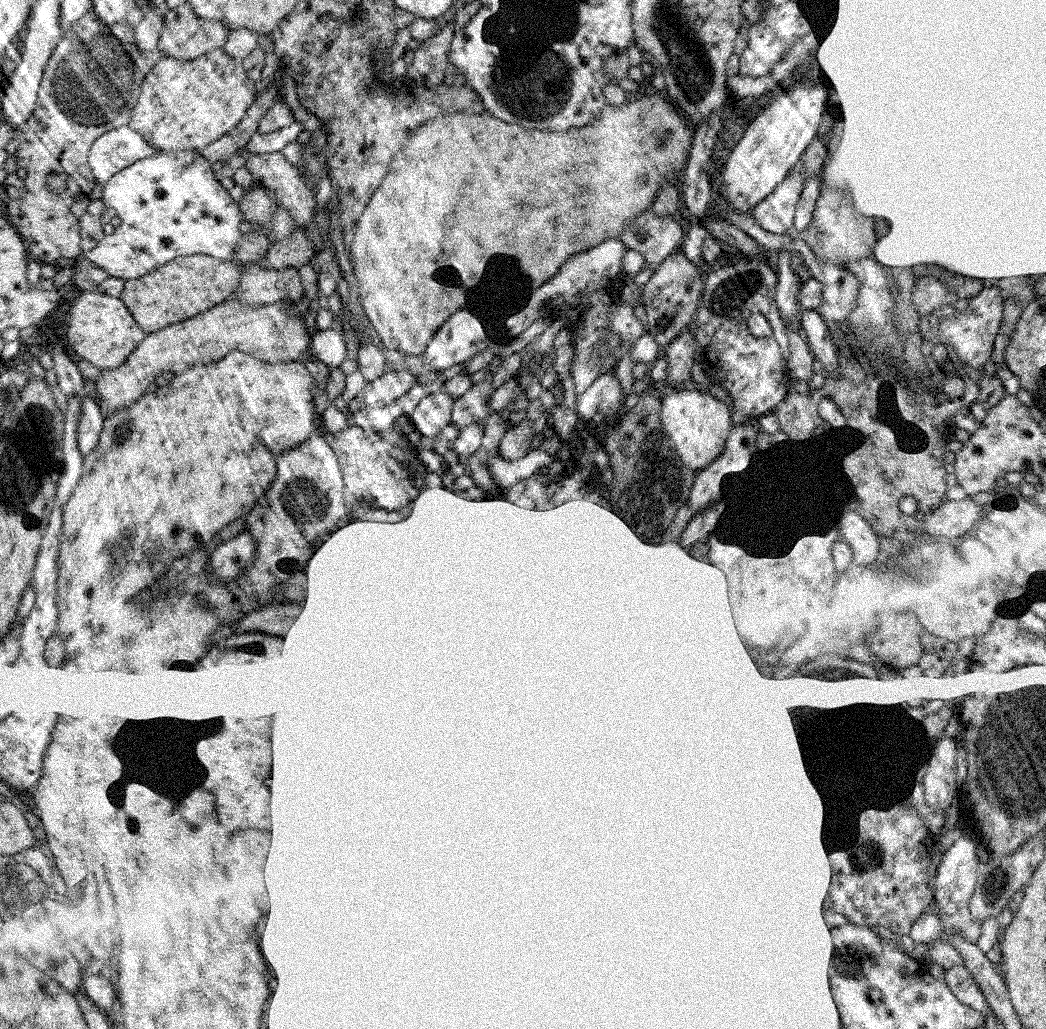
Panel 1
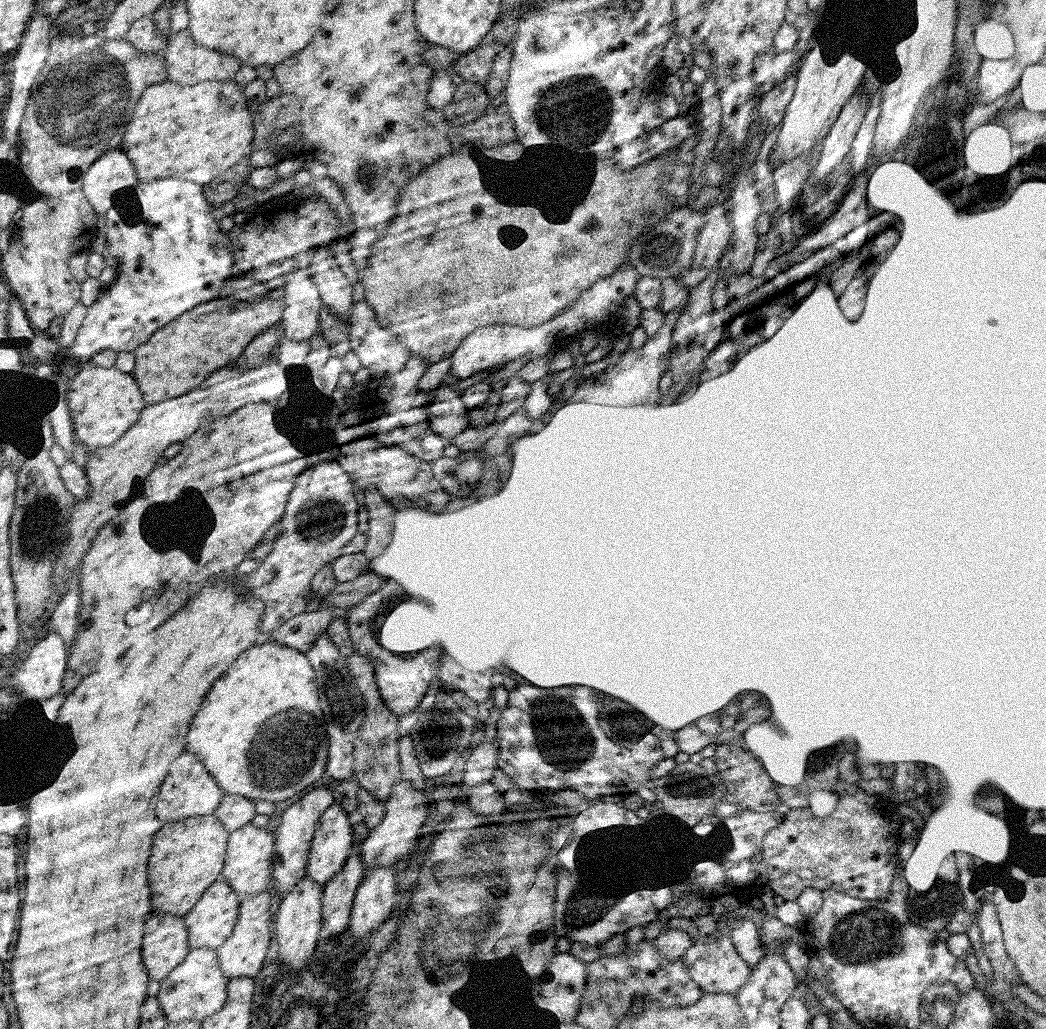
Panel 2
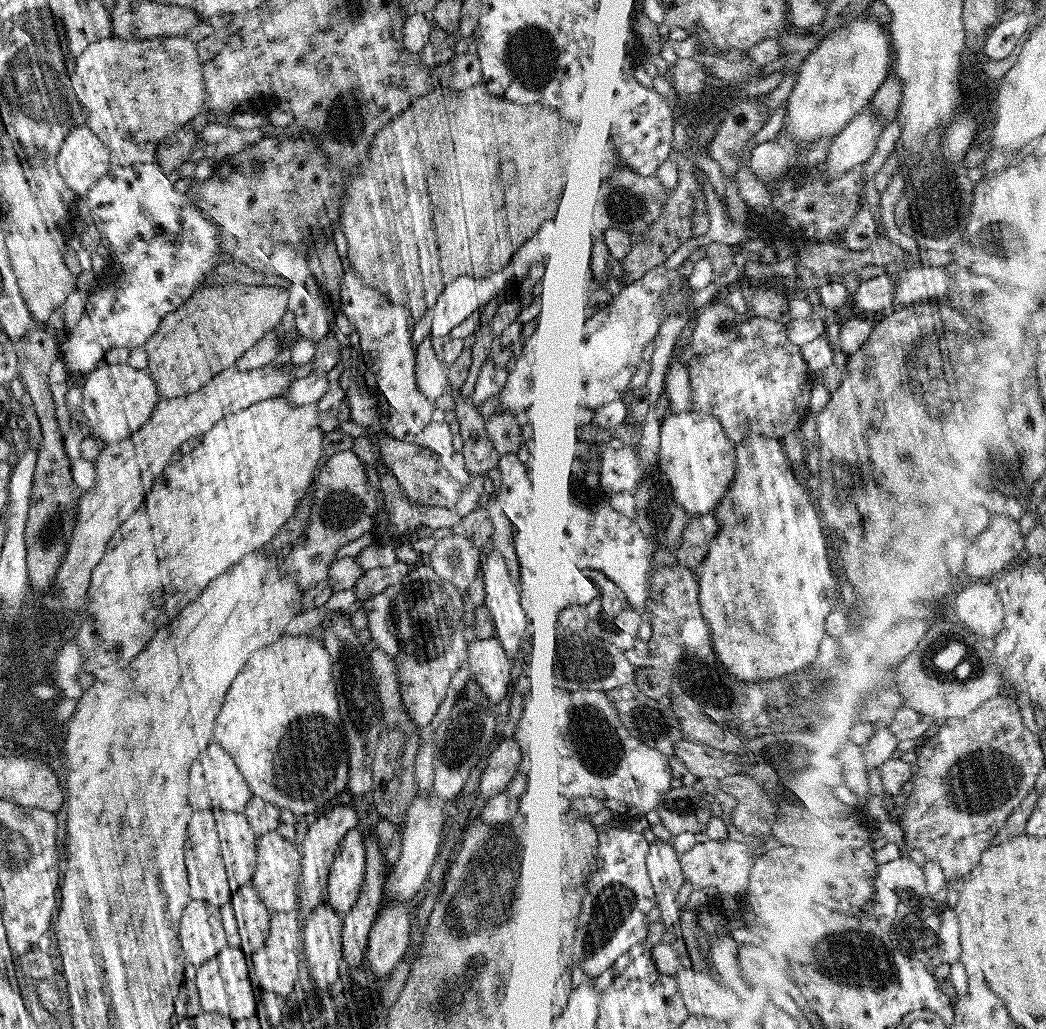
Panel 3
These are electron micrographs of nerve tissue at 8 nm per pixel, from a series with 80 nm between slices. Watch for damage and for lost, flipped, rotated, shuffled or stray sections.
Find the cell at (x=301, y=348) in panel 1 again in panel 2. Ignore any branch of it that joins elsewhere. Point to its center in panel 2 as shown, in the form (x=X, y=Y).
(x=117, y=473)

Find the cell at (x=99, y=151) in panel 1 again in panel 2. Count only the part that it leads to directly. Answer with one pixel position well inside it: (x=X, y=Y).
(x=114, y=177)

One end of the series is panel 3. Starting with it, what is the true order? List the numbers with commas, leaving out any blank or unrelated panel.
3, 2, 1

